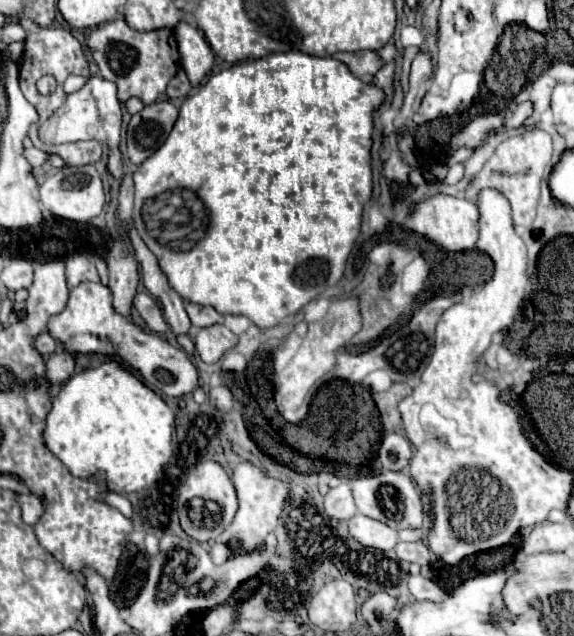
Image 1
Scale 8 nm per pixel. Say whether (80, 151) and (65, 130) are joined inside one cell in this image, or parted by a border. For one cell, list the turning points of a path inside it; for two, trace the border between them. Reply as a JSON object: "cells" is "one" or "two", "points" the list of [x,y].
{"cells":"two","points":[[42,123],[38,135],[48,145],[98,140],[104,145],[106,152]]}

